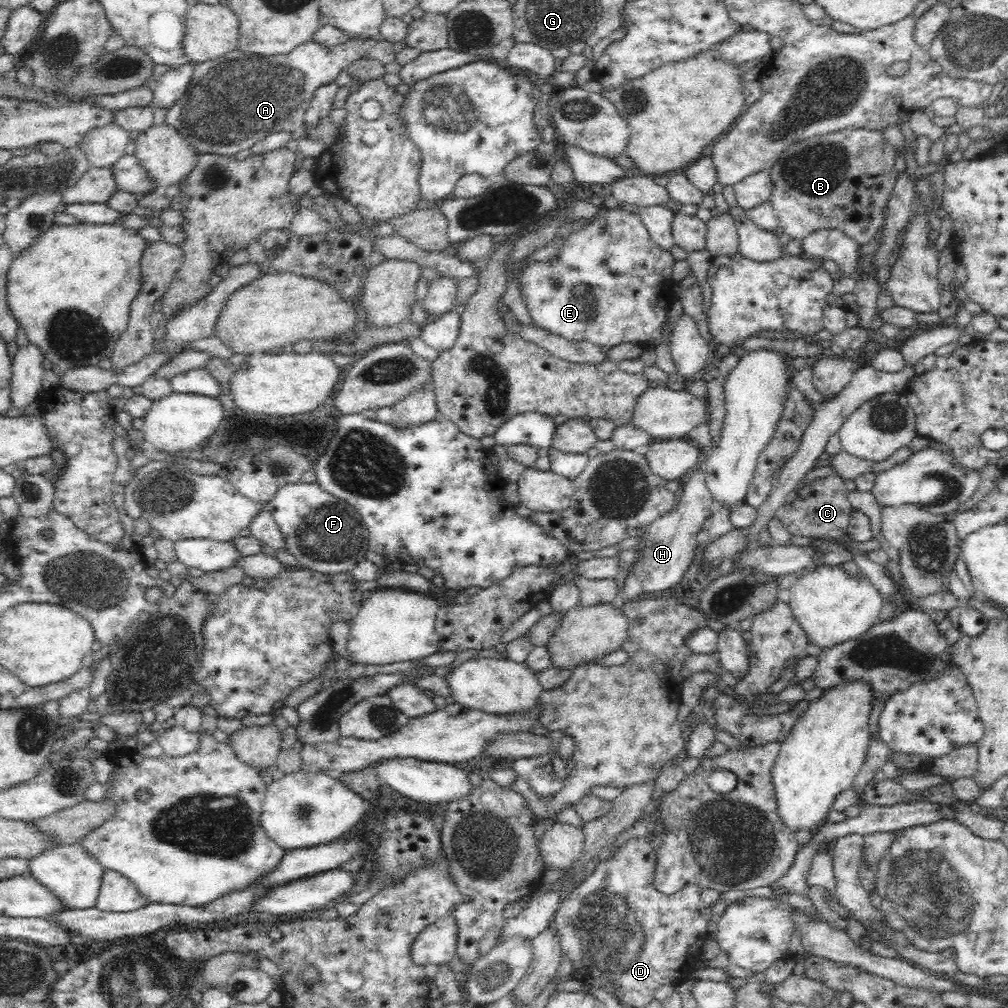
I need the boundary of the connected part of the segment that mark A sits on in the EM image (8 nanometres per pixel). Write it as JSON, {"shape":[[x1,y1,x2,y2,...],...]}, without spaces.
{"shape":[[357,37,336,46,322,46,308,40,288,54,276,56,251,55,238,49,231,50,224,56,193,65,193,73,183,96,167,108,165,123,175,128,178,135,199,153,231,157,252,148,256,142,276,132,288,131,299,135,309,102,321,84,335,81,342,68,349,67,354,60,364,56,378,60,383,65,394,62,396,55,392,45,388,41]]}

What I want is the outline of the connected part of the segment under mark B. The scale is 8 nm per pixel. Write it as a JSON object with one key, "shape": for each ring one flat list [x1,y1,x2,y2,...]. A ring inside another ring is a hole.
{"shape":[[846,128,841,131,834,131,808,140,803,140,802,142,796,142,796,144,788,146,788,148,780,154,780,157,777,158,776,164,768,170,770,179,772,179,772,185,774,185,772,196,770,196,770,202,772,202,773,210,778,216,779,228,794,240,802,240,815,230,836,228,844,232,846,236,852,237,852,240,860,245,870,242,870,240,874,239,876,232,878,232,880,228,886,226,886,216,888,216,887,204,890,198,892,198,891,194,894,192,894,186,898,176,895,170,896,154,895,148,892,147,892,144,887,142,882,132,868,129]]}

